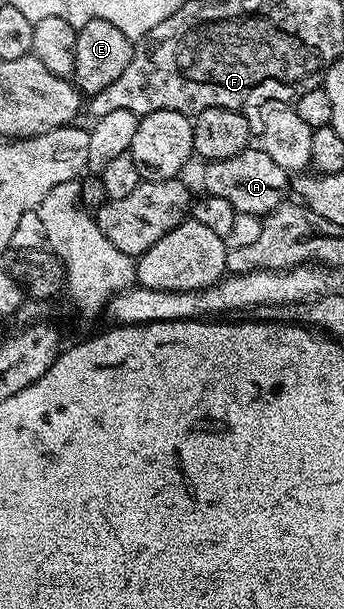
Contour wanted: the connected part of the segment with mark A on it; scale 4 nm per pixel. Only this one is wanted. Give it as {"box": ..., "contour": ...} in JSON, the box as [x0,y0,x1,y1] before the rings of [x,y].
{"box":[203,146,290,217],"contour":[[[249,146],[243,152],[234,154],[234,158],[214,160],[203,165],[203,191],[214,198],[222,198],[230,202],[237,212],[254,214],[258,217],[269,215],[280,204],[285,203],[290,192],[290,173],[277,166],[270,154],[266,154],[259,146]]]}

